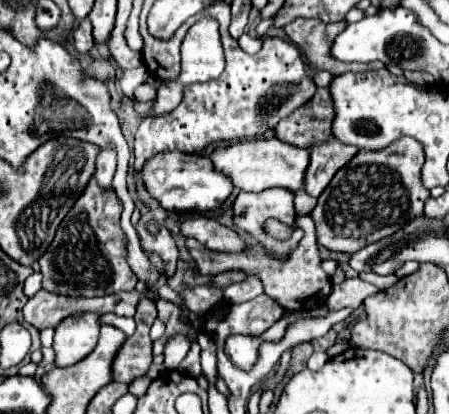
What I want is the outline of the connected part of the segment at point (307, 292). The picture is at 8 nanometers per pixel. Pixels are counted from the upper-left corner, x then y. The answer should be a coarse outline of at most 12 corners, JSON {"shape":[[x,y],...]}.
{"shape":[[313,218],[287,258],[221,254],[185,245],[201,274],[247,270],[285,310],[303,310],[331,280],[321,268]]}

